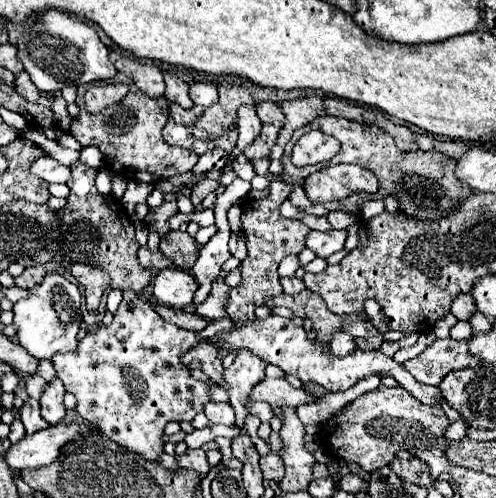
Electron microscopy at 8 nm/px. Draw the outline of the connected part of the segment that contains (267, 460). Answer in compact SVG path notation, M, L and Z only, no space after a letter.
M270 453L268 457L262 457L262 459L260 459L260 467L262 467L262 473L264 473L266 479L280 481L280 479L284 479L284 475L286 475L284 463L282 463L282 459L280 459L276 453Z

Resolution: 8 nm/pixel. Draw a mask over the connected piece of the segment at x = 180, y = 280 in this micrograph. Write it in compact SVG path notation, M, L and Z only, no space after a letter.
M172 267L160 271L152 285L154 285L154 297L162 305L174 309L184 309L186 305L190 305L198 289L198 283L188 271Z

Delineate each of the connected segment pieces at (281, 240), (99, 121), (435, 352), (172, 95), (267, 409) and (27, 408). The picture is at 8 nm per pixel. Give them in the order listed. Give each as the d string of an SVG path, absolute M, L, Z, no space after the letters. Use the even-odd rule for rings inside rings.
M270 181L268 185L270 195L264 199L248 199L242 203L242 231L246 235L248 257L242 261L242 281L236 289L230 291L226 299L226 313L232 321L252 321L254 309L262 305L266 299L276 297L282 293L280 279L278 279L278 263L290 255L300 253L306 247L306 235L310 227L292 219L284 219L280 215L280 203L288 199L292 193L292 185L284 181Z
M118 73L118 81L120 83L128 83L130 91L128 95L118 103L112 105L96 115L88 113L84 109L84 87L78 87L78 97L76 97L76 105L80 107L78 117L72 119L70 123L70 133L76 141L80 141L82 145L92 145L98 147L106 159L106 163L110 165L110 169L114 173L118 173L122 179L126 181L146 181L146 183L156 183L162 179L168 179L172 175L178 173L186 173L190 171L198 157L192 151L184 151L180 147L172 147L168 143L164 143L162 139L162 127L166 125L170 113L168 113L168 101L166 99L150 99L144 93L138 91L138 87L122 73Z
M438 339L432 347L422 351L418 357L408 359L404 367L426 385L440 385L440 381L456 369L480 367L480 359L476 359L468 351L468 341L454 339Z
M166 71L164 81L166 81L166 93L164 95L166 95L168 101L174 101L174 103L178 103L178 105L182 105L186 109L194 107L194 101L188 95L188 85L180 77L176 77L174 73Z
M250 401L246 407L248 407L248 411L250 411L252 415L260 417L260 421L264 421L264 423L270 423L270 421L274 419L272 407L270 407L268 403L264 403L264 401Z
M28 399L20 411L20 419L22 419L22 425L26 429L26 435L34 435L36 431L48 427L48 423L42 419L40 415L40 405L36 399Z

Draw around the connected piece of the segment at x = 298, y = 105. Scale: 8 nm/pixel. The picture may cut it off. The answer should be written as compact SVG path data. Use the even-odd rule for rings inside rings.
M306 97L306 99L296 99L296 101L282 101L280 107L284 109L286 115L286 125L278 135L278 143L272 149L272 159L282 157L286 143L290 141L292 133L308 123L312 123L312 119L318 119L320 115L326 115L324 111L324 101L322 97Z

